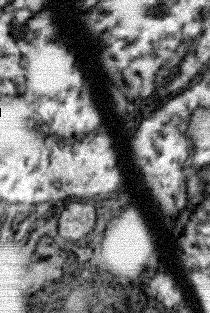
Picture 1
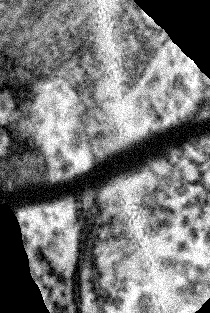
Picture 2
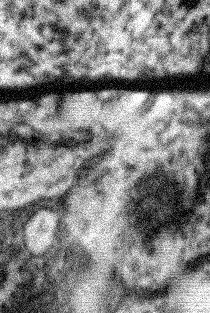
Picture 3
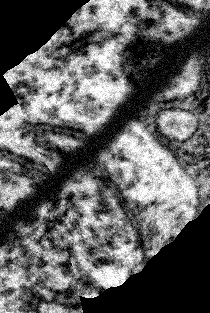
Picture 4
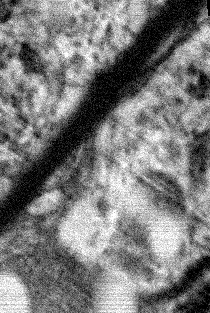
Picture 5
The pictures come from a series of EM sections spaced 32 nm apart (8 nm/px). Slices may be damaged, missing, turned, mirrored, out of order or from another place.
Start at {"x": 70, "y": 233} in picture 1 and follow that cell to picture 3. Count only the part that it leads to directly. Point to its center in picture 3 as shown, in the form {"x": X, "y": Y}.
{"x": 42, "y": 230}

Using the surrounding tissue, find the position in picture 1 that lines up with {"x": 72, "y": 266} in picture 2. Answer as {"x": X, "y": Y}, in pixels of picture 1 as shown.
{"x": 180, "y": 97}

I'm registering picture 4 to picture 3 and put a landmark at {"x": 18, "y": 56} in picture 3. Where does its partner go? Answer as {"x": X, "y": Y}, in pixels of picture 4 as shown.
{"x": 29, "y": 304}

